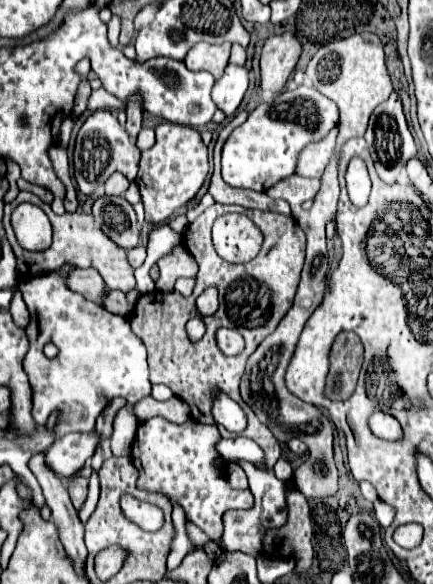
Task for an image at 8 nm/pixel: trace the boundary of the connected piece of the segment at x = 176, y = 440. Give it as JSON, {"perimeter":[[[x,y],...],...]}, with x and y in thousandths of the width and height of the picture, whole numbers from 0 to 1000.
{"perimeter":[[[351,714],[319,728],[300,776],[323,807],[319,834],[379,844],[397,861],[416,861],[430,885],[494,926],[508,923],[517,875],[582,868],[582,844],[540,841],[522,824],[522,810],[494,796],[494,786],[503,783],[494,762],[503,755],[508,738],[499,728],[467,728],[448,717],[402,728],[374,714]]]}

